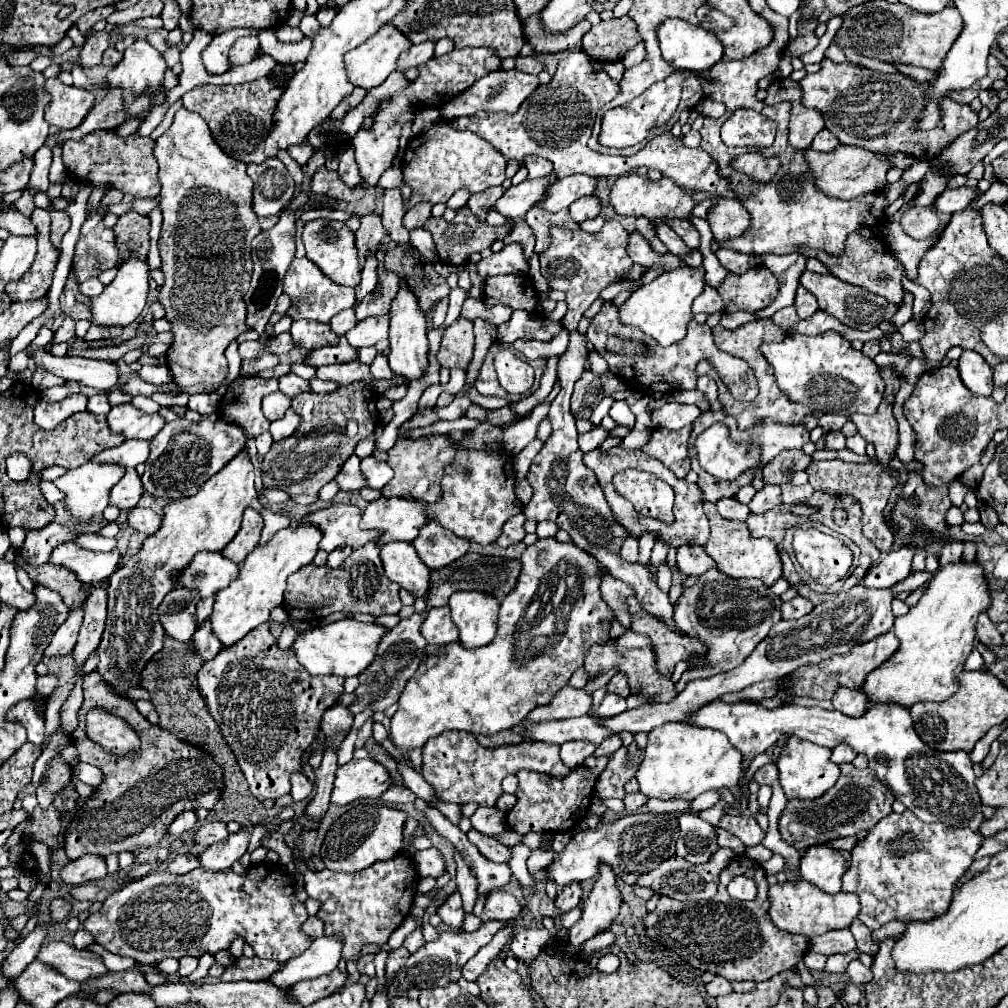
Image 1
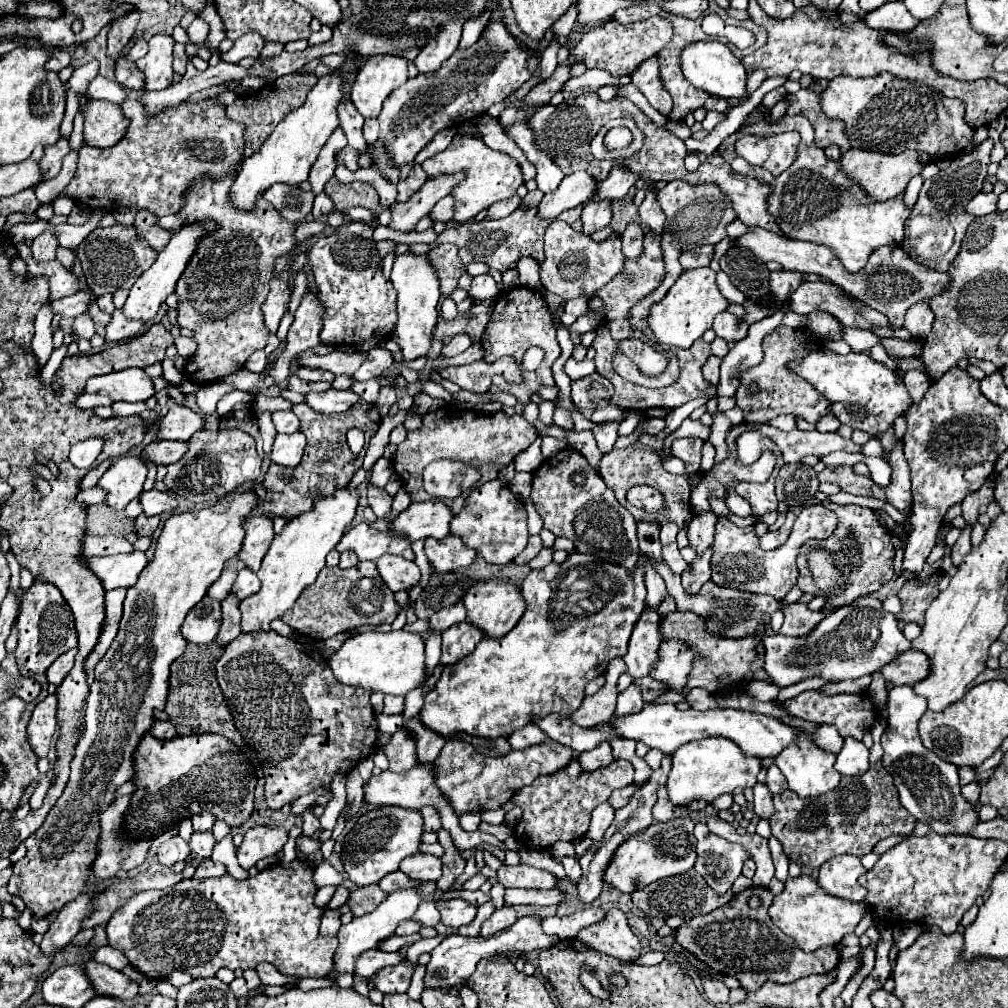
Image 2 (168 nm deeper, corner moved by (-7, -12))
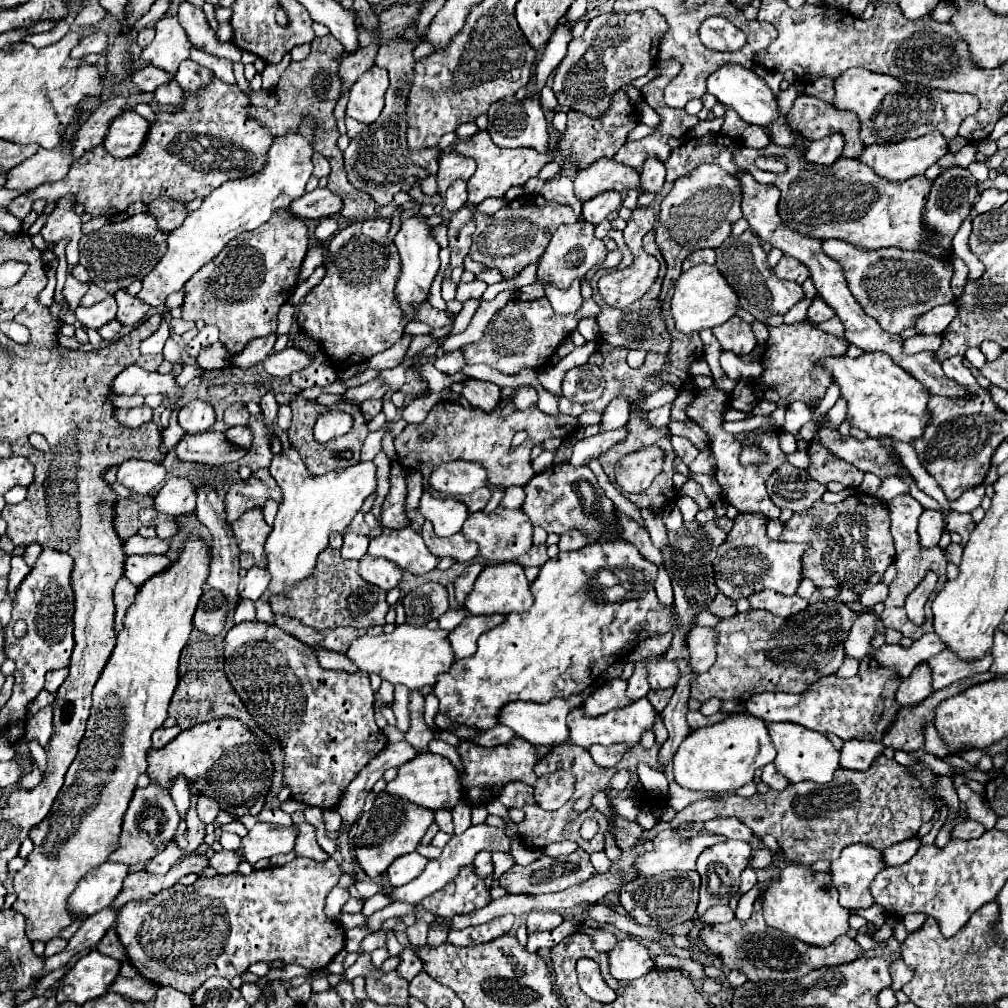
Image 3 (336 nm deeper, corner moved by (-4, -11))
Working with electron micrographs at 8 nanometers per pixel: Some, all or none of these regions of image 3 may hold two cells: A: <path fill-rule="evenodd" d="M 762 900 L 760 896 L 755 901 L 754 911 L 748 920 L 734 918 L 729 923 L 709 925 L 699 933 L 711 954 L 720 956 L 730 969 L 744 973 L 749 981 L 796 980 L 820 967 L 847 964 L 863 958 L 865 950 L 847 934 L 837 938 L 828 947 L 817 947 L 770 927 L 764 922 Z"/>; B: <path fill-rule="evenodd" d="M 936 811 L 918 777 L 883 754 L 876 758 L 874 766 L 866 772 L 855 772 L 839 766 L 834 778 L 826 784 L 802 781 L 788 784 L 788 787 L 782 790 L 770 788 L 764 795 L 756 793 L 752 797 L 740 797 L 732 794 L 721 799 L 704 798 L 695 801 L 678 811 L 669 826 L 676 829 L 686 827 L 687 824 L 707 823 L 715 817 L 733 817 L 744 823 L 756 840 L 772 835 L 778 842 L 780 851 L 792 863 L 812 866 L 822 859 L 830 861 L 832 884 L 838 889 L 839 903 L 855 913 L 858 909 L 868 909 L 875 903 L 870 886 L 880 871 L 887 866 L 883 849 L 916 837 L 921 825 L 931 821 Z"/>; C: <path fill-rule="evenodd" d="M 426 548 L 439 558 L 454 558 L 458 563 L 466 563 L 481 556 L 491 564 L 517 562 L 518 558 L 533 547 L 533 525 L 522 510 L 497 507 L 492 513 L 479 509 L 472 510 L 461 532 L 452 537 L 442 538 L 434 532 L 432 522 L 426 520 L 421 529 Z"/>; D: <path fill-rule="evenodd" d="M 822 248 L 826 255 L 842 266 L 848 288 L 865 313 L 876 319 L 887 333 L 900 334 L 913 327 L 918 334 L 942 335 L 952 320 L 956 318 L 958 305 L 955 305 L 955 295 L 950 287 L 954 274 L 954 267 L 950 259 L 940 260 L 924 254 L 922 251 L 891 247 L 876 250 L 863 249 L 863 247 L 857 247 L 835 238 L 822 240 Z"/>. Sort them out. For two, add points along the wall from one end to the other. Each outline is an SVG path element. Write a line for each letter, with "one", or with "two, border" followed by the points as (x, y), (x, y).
A: one
B: two, border (882, 850), (867, 843), (856, 842), (849, 844), (831, 862)
C: two, border (460, 532), (478, 545), (479, 555)
D: two, border (953, 301), (936, 305), (924, 312), (915, 321), (915, 327)

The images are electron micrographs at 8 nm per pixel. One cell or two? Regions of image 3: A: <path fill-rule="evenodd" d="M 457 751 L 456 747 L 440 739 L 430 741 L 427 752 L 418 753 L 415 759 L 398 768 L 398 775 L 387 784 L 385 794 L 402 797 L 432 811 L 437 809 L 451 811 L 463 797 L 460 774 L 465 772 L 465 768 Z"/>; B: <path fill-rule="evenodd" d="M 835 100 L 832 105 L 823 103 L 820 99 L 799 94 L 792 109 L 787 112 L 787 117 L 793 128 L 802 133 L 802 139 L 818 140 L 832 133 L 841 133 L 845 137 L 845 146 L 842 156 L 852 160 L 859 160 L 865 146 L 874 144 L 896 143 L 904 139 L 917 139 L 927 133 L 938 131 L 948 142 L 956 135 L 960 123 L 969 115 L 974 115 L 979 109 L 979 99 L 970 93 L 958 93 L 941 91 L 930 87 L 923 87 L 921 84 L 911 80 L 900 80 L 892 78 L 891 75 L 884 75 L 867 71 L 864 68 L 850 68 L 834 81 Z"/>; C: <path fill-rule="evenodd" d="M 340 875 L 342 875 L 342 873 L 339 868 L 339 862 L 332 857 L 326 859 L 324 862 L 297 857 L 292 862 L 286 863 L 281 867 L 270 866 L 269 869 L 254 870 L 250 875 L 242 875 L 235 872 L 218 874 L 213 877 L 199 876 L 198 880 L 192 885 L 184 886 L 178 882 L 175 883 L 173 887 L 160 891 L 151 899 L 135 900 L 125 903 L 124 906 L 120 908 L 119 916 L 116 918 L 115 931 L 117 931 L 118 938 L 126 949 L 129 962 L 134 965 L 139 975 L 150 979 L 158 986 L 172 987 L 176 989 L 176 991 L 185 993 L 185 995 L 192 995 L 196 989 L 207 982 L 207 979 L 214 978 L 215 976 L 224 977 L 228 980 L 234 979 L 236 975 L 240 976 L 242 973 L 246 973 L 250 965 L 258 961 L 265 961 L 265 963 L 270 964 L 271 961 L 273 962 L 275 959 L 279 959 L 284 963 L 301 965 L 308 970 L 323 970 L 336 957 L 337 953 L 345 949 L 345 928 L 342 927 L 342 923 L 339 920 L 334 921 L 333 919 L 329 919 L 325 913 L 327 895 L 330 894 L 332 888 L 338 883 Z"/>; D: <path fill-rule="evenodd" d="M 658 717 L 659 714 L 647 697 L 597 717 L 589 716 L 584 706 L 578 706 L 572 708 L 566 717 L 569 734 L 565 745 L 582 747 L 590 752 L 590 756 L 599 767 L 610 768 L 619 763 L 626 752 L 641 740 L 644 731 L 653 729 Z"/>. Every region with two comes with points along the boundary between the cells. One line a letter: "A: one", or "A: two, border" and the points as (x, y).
A: two, border (427, 752), (441, 754), (460, 773)
B: two, border (831, 105), (840, 109), (851, 110), (857, 116), (860, 122), (859, 138), (865, 145)
C: one
D: two, border (630, 748), (624, 742), (618, 742), (606, 745), (595, 743), (586, 749)

